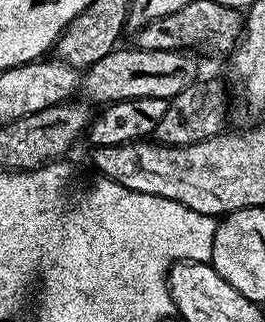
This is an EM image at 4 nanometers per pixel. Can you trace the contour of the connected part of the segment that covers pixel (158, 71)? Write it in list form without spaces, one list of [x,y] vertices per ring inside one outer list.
[[[131,49],[111,50],[109,54],[102,56],[102,60],[98,60],[98,64],[83,71],[79,89],[82,94],[84,90],[85,96],[83,95],[83,97],[89,103],[107,104],[135,98],[167,98],[171,100],[174,96],[178,96],[178,92],[182,92],[187,86],[193,85],[197,81],[196,62],[192,59],[195,57],[191,53],[183,50],[158,52],[157,50]]]

